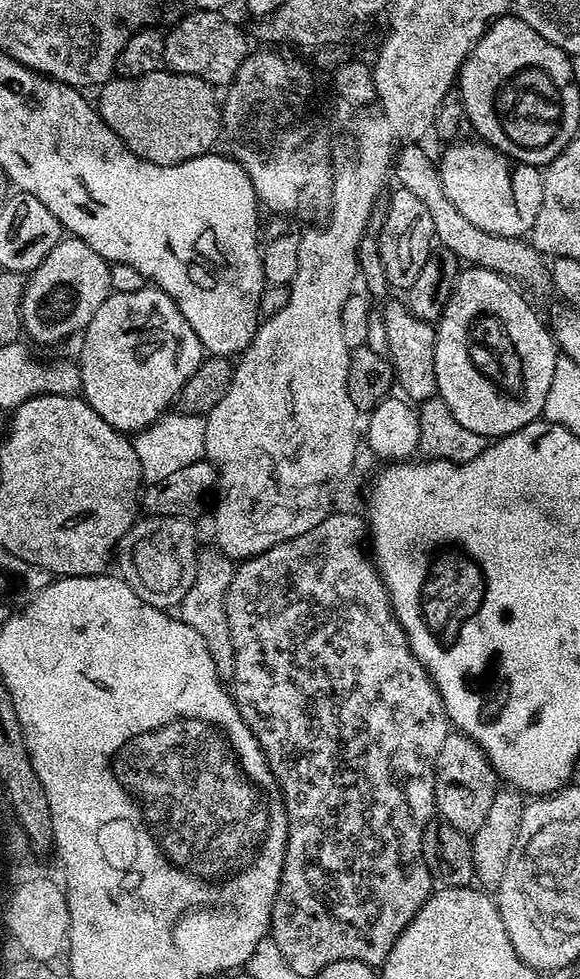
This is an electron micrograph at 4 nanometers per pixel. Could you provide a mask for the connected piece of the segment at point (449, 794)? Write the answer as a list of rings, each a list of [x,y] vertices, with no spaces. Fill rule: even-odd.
[[[449,731],[436,759],[436,811],[439,819],[454,826],[454,830],[474,833],[482,822],[486,822],[490,802],[494,802],[497,791],[498,777],[488,755],[463,732]]]

